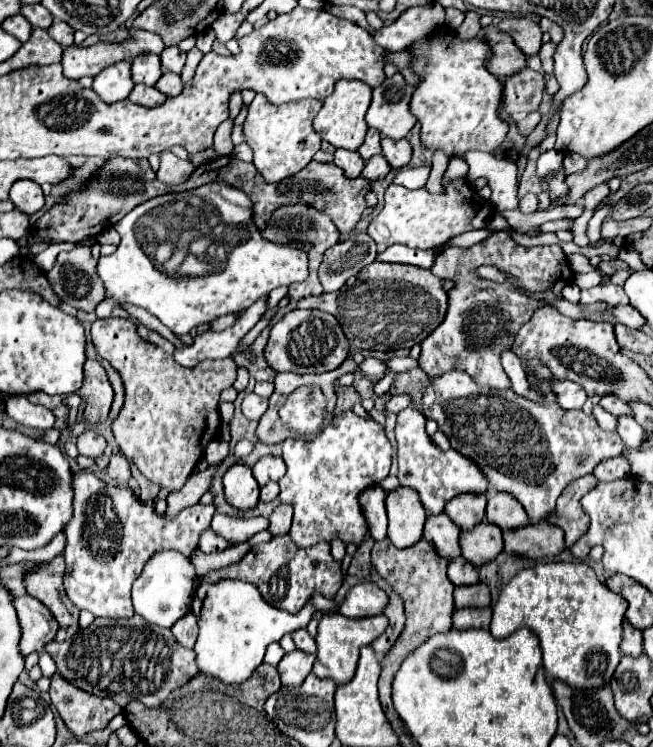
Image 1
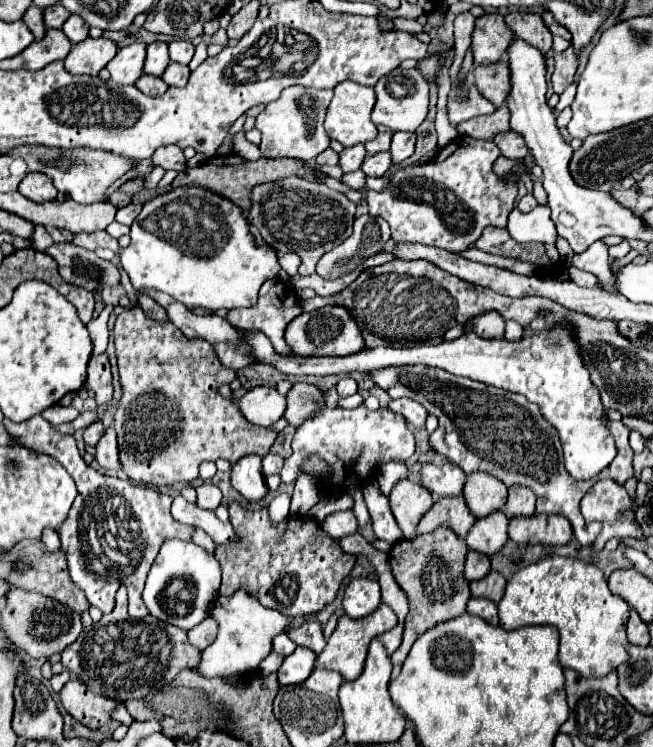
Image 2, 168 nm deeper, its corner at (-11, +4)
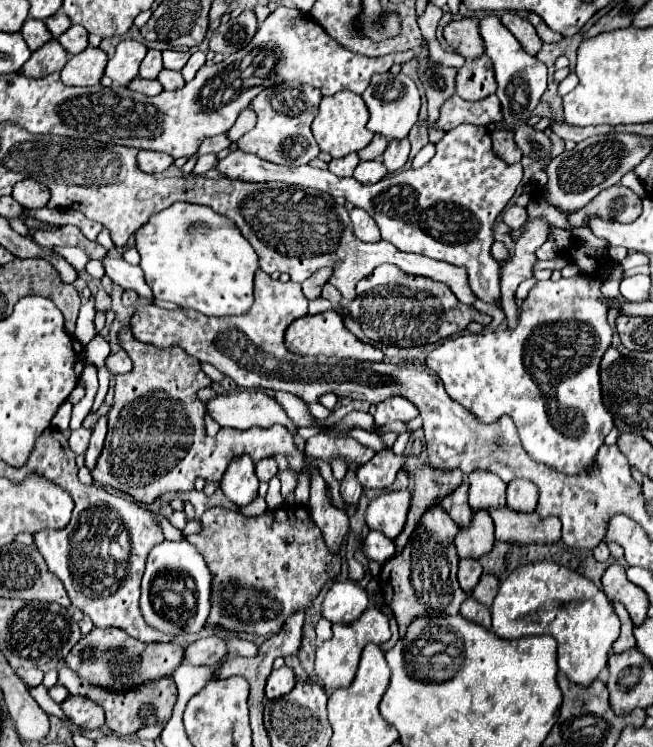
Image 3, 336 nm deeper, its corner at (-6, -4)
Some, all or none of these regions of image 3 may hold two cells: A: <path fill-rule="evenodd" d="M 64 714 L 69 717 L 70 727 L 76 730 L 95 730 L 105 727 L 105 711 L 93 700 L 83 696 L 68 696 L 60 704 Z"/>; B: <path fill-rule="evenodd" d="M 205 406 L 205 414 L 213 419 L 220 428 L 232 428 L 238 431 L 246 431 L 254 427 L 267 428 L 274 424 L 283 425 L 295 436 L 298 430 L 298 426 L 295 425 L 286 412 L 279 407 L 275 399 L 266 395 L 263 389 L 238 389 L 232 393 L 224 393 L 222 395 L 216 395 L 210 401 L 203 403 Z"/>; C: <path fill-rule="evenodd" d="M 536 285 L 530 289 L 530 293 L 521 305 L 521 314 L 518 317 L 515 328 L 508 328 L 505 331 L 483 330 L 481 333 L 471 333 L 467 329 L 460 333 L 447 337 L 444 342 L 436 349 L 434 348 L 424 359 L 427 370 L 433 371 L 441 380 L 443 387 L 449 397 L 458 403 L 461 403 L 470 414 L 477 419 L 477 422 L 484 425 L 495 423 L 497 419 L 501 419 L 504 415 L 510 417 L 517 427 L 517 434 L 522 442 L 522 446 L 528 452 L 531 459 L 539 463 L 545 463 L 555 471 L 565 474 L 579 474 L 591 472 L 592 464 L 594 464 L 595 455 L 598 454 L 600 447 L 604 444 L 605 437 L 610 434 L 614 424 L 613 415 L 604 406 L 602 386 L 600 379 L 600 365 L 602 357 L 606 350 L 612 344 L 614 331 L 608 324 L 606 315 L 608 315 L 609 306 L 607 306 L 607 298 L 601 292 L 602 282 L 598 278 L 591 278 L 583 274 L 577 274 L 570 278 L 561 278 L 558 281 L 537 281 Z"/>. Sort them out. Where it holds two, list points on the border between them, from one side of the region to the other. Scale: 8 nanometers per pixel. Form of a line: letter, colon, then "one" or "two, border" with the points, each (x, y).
A: one
B: one
C: one

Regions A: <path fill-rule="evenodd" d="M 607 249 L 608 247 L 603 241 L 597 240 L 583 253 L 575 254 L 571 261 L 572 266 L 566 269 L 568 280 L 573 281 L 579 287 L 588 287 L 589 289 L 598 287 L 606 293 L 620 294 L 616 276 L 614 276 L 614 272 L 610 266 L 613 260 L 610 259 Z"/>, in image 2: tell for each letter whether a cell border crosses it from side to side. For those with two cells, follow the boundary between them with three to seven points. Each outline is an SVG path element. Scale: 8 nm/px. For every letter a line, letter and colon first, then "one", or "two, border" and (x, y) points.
A: two, border (572, 266), (589, 271), (598, 280), (598, 286)

